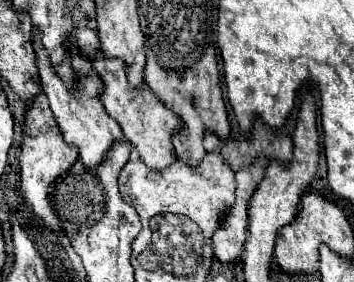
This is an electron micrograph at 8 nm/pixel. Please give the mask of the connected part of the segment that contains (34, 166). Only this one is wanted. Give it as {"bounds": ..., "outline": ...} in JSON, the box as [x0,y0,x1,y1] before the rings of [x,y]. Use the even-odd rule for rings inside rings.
{"bounds":[18,92,78,230],"outline":[[[42,92],[32,102],[26,104],[24,138],[22,138],[22,152],[20,152],[18,160],[20,160],[20,170],[22,170],[22,196],[24,196],[26,204],[34,210],[34,214],[38,218],[48,222],[52,230],[58,230],[60,220],[56,218],[56,214],[50,208],[46,188],[54,178],[58,178],[62,172],[66,172],[78,160],[78,148],[64,142],[64,138],[58,130],[58,124],[52,116],[52,110],[48,106],[46,94],[42,94]],[[30,148],[34,148],[34,150],[30,152]]]}

